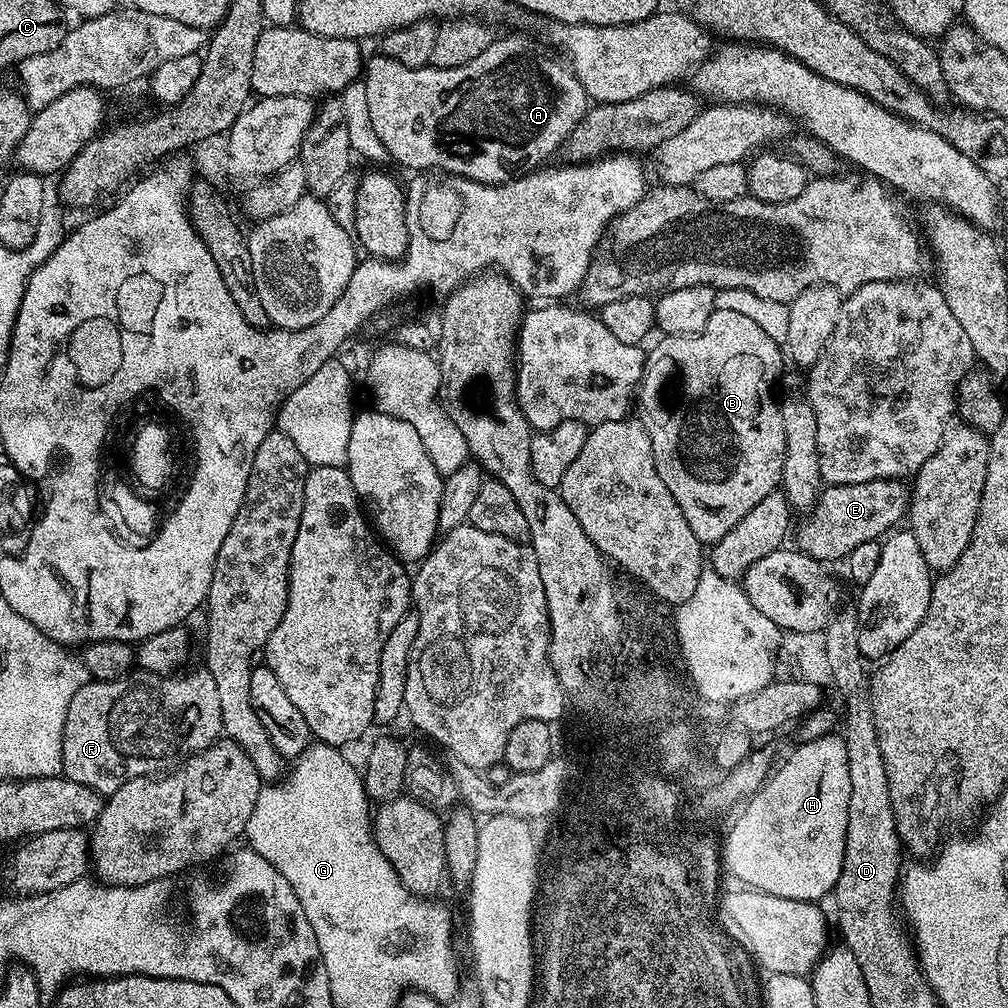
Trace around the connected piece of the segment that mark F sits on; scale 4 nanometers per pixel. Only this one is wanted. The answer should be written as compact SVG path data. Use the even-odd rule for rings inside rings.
M204 666L188 671L159 676L136 670L116 680L89 679L70 698L70 710L66 710L64 777L110 794L139 776L163 773L221 739L224 728L214 678Z

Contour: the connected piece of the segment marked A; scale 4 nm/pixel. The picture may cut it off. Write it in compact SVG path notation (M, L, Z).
M504 36L501 38L493 39L490 46L486 46L486 50L482 50L482 54L478 54L478 58L473 58L471 62L466 62L466 66L454 66L453 68L411 68L410 66L402 66L402 62L394 62L394 58L389 56L381 56L379 54L369 55L366 60L366 75L363 77L364 85L366 86L366 103L370 110L370 122L374 125L374 134L378 134L379 141L382 142L382 146L386 146L389 157L393 161L397 160L404 168L416 168L412 170L435 170L437 172L449 172L451 176L465 176L470 178L474 182L482 182L483 184L507 184L508 181L516 179L517 176L527 173L529 170L535 170L545 163L544 160L547 156L552 156L561 151L564 147L564 141L568 139L569 134L574 130L574 126L578 126L578 122L588 113L590 107L590 101L586 90L582 86L582 82L572 72L571 67L565 66L563 63L559 64L556 60L551 60L548 56L543 56L538 49L532 45L532 40L528 36Z

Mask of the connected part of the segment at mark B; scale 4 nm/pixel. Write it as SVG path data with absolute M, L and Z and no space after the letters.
M714 310L710 314L710 319L706 321L706 326L694 334L682 334L681 336L664 336L653 346L652 352L647 353L644 361L644 379L640 381L638 389L638 408L640 412L638 418L644 423L644 429L650 434L650 446L654 450L654 462L662 482L666 482L666 490L674 494L674 502L686 514L686 522L690 522L690 530L700 540L701 545L711 546L717 544L766 494L777 491L784 475L784 455L786 454L786 430L782 430L782 418L780 417L780 406L777 397L772 396L772 387L777 387L778 381L782 376L782 367L780 368L780 352L782 356L781 345L774 342L762 331L762 326L758 322L753 322L751 318L746 318L742 314L731 310Z

